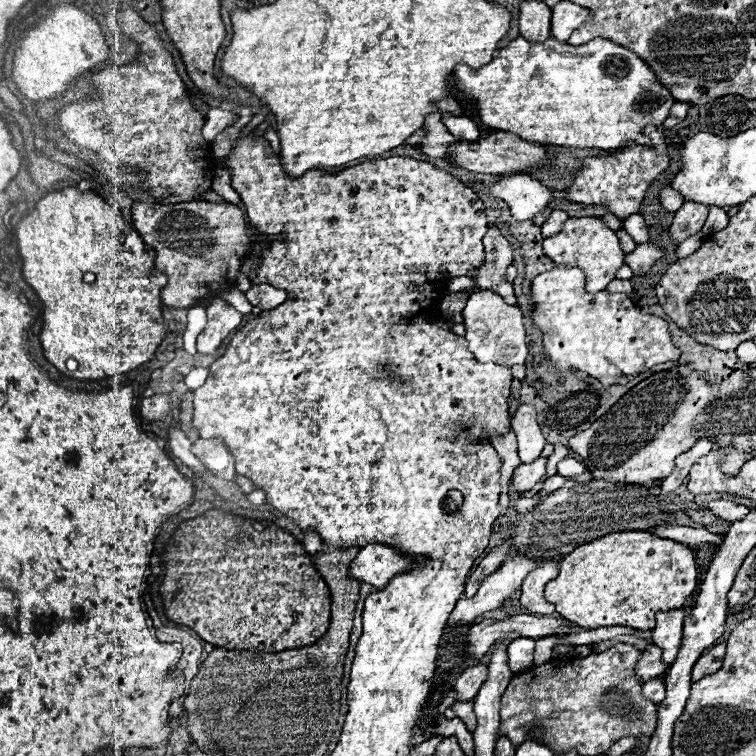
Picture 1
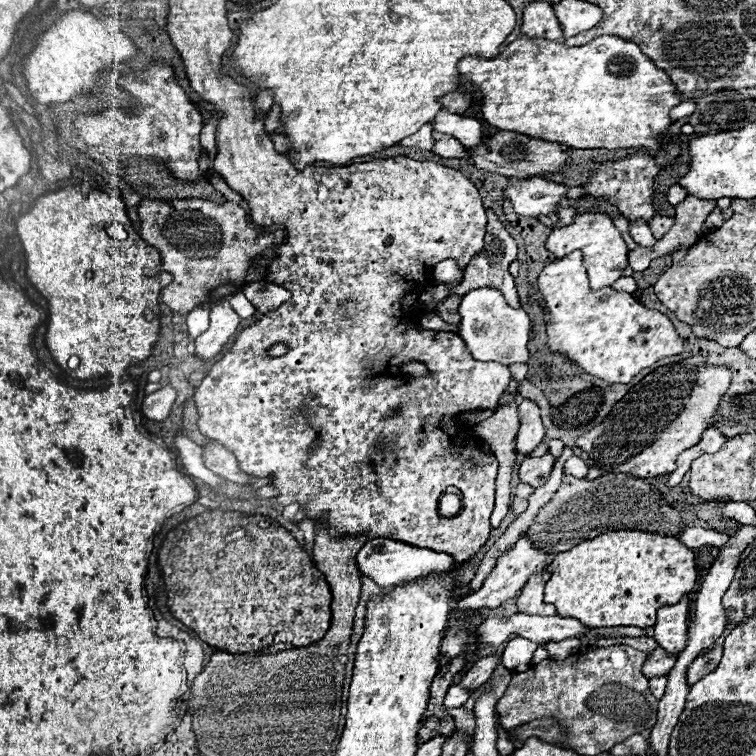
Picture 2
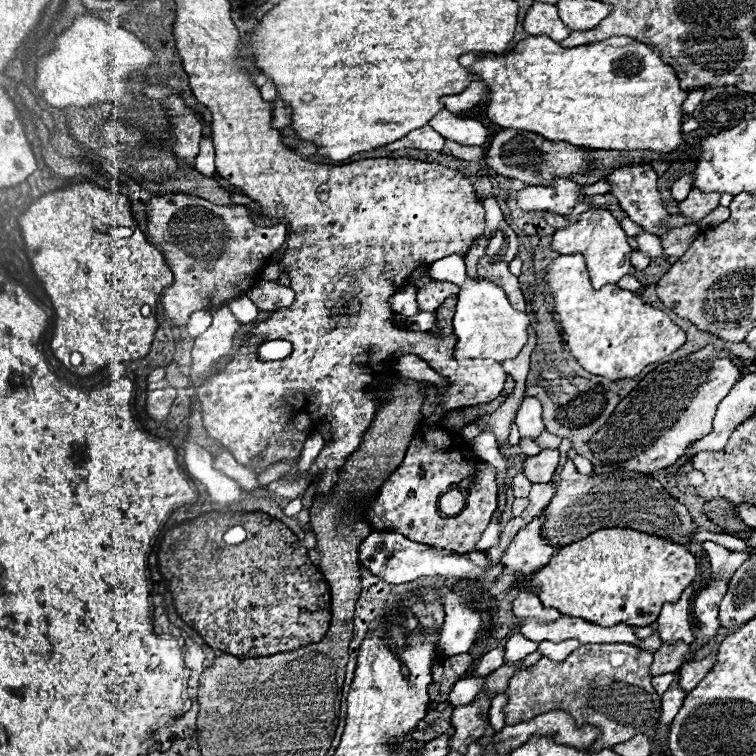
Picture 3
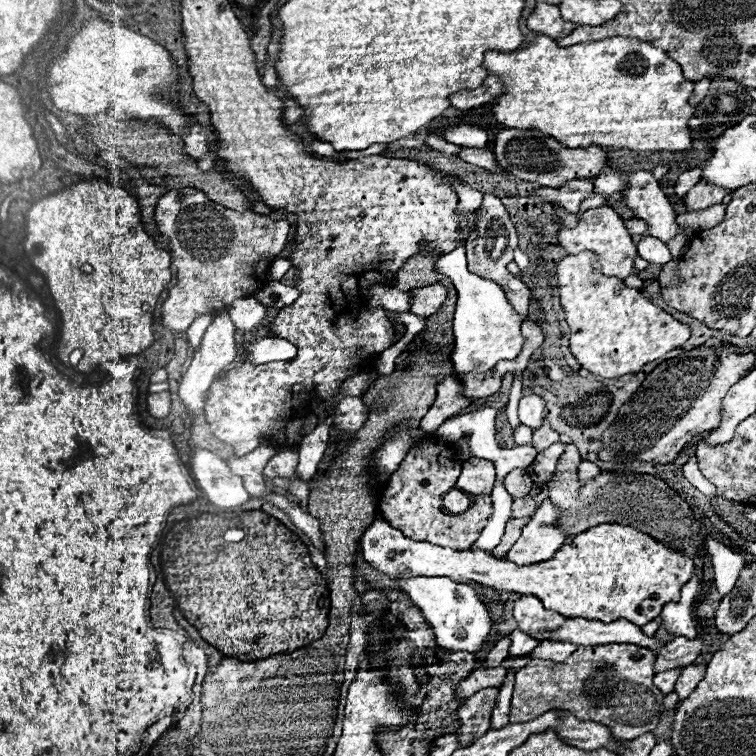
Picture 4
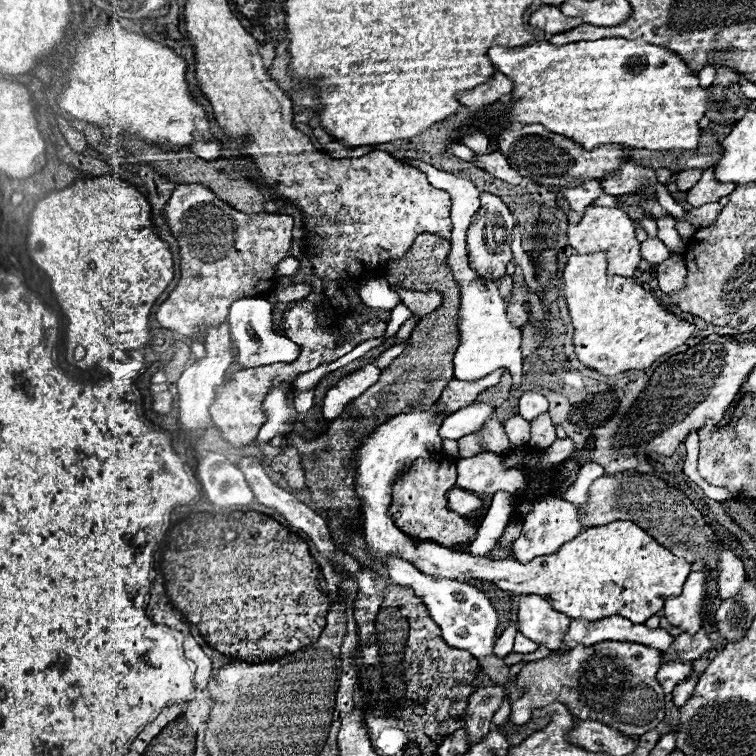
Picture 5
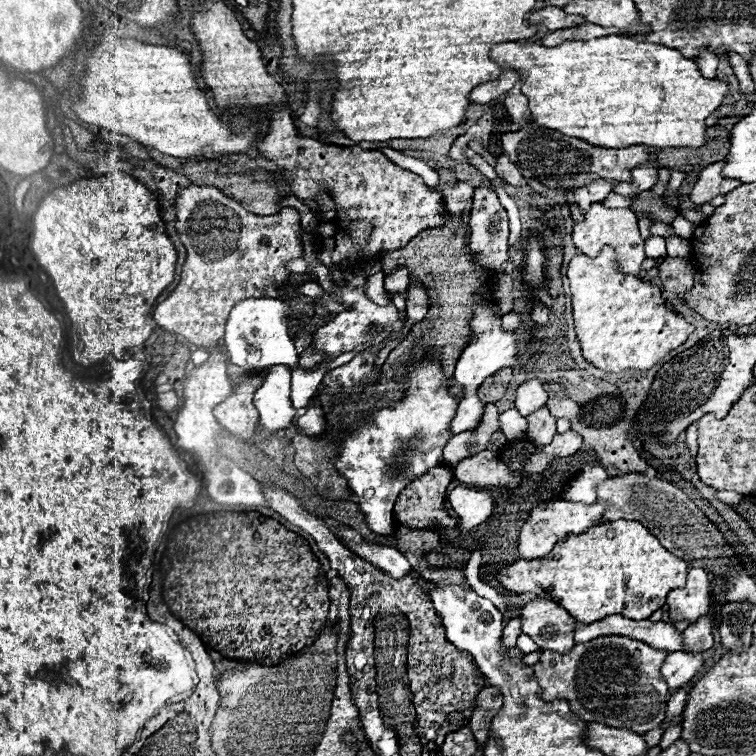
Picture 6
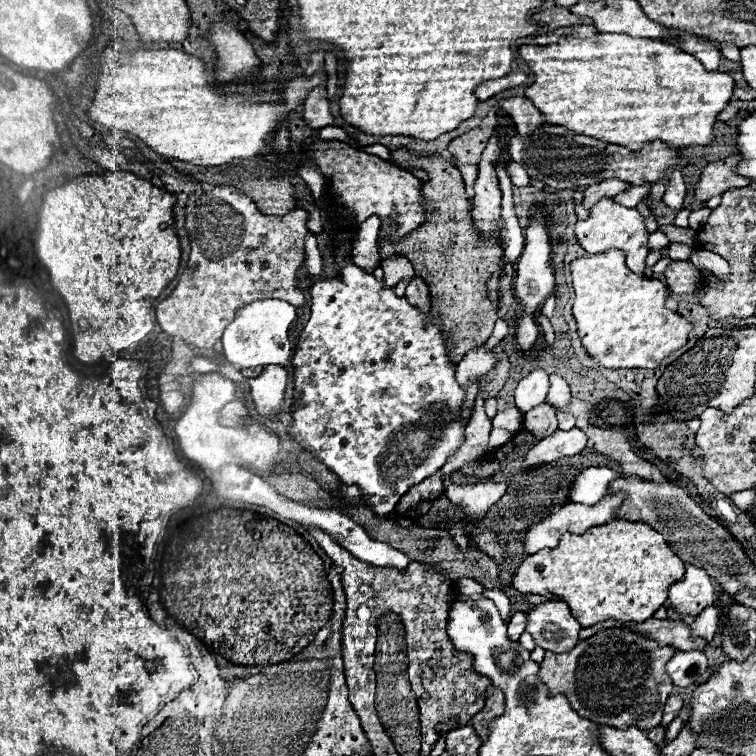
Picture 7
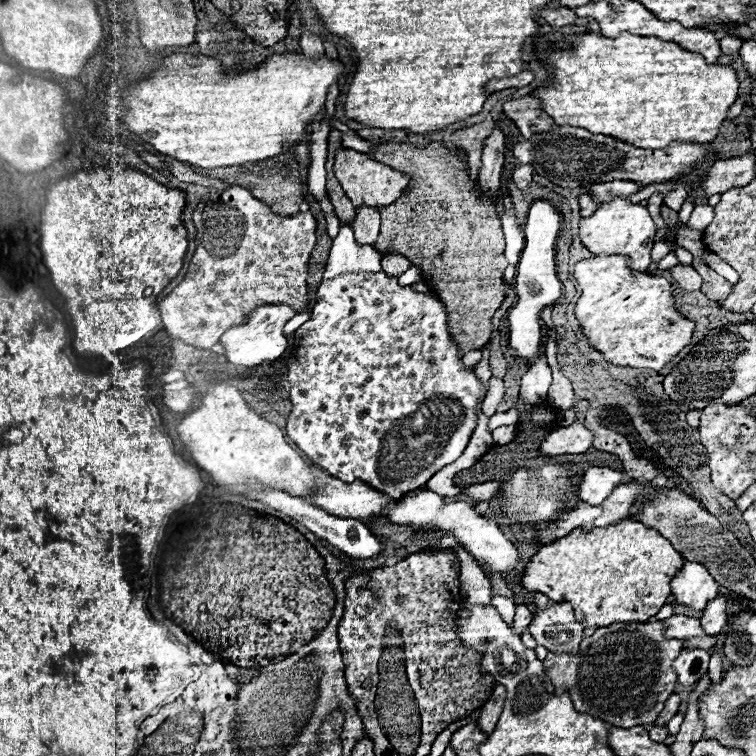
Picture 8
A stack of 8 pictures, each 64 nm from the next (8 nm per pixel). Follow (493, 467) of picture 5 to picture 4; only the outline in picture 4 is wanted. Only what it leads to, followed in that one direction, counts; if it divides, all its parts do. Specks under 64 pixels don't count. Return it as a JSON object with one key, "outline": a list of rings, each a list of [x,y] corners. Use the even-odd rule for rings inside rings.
{"outline":[[[470,458],[464,468],[462,476],[458,478],[456,488],[468,492],[468,494],[482,494],[482,492],[492,492],[494,486],[494,464],[488,460],[480,458]],[[512,470],[510,476],[506,476],[506,490],[514,496],[514,498],[524,498],[530,492],[532,480],[524,470]]]}

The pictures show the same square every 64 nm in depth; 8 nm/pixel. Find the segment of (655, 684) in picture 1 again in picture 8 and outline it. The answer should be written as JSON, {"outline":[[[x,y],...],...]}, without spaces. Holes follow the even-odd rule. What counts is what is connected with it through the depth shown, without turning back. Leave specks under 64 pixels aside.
{"outline":[[[682,650],[680,656],[674,660],[674,672],[678,676],[678,684],[690,686],[698,682],[708,670],[708,652],[706,650]]]}

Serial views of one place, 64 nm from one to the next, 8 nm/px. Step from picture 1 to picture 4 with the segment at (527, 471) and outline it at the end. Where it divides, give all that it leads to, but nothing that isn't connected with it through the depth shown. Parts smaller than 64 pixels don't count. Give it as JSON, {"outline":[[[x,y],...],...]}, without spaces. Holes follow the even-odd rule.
{"outline":[[[556,442],[556,444],[552,444],[550,448],[538,452],[538,456],[536,456],[534,462],[532,462],[534,470],[528,470],[530,478],[532,478],[534,482],[546,484],[546,482],[552,478],[554,468],[556,468],[556,464],[558,464],[558,460],[560,460],[560,456],[562,456],[564,450],[566,450],[566,446],[564,446],[562,442]]]}

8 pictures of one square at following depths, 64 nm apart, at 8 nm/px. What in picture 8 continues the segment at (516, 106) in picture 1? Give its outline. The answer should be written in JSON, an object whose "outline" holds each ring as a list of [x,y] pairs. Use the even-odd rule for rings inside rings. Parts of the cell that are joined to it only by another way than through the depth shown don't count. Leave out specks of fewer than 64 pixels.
{"outline":[[[586,34],[566,38],[564,42],[540,44],[532,50],[542,68],[552,68],[542,86],[532,96],[542,104],[542,110],[558,126],[586,128],[592,134],[612,136],[630,142],[636,148],[666,148],[670,142],[712,142],[718,136],[720,124],[726,120],[728,108],[738,96],[738,78],[730,66],[708,66],[700,54],[688,52],[674,42],[620,34],[606,38],[602,34]]]}

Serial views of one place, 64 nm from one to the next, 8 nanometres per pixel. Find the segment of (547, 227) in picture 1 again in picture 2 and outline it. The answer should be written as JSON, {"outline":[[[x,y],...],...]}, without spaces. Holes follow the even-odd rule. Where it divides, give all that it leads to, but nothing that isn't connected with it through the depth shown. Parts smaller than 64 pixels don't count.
{"outline":[[[560,208],[560,210],[556,212],[556,216],[558,216],[558,222],[552,226],[552,230],[554,230],[554,228],[564,228],[564,226],[568,226],[568,224],[572,222],[572,218],[576,216],[576,210],[572,210],[572,208]]]}

